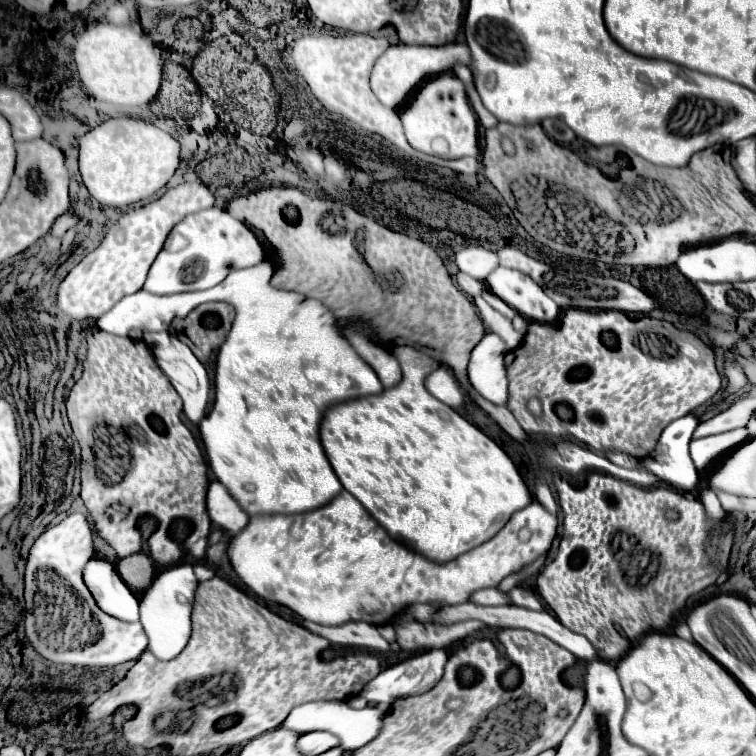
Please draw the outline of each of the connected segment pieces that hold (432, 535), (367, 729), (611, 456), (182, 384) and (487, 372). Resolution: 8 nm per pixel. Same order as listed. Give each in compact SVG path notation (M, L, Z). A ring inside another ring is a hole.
M408 363L404 379L396 387L328 409L320 437L344 489L366 507L388 535L402 545L416 545L416 551L434 563L446 563L494 537L512 513L526 507L532 497L506 451L452 407L430 395L424 379L426 367Z
M312 701L312 703L294 707L282 727L296 731L298 735L304 735L310 731L334 733L336 737L342 739L342 749L348 753L354 753L378 737L382 729L382 719L386 713L388 713L388 707L382 707L382 705L368 705L364 709L352 709L344 701Z
M686 415L686 417L682 417L682 419L672 421L672 423L664 429L664 433L662 433L658 445L656 445L646 457L634 457L634 455L622 453L622 451L604 451L604 457L606 457L610 463L614 463L614 465L618 465L618 467L624 467L624 469L638 469L638 467L642 467L642 469L650 471L652 475L656 475L662 483L672 485L674 489L678 489L679 491L693 491L698 487L700 475L699 472L696 471L692 459L690 459L688 443L690 443L690 439L692 439L696 427L698 427L698 419L696 419L694 415ZM682 429L686 431L686 437L682 437Z
M146 333L142 337L142 341L150 345L158 367L162 367L162 371L166 373L166 377L170 379L170 383L174 385L174 389L182 397L184 415L188 417L188 421L192 425L198 427L202 417L206 415L206 403L208 403L208 391L210 391L210 379L208 379L204 365L196 359L196 355L190 351L190 347L186 343L182 343L178 337L174 337L170 333Z
M488 333L473 349L467 369L476 391L502 407L508 405L509 397L504 353L508 353L506 343L496 333Z

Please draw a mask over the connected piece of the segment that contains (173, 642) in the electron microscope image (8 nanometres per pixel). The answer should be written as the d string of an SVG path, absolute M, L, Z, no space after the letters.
M178 565L170 567L164 573L160 573L152 585L146 589L140 601L140 621L144 625L144 631L148 635L148 649L154 657L162 661L170 661L182 653L182 649L190 641L192 633L192 623L190 623L190 613L192 613L192 603L194 603L194 591L196 591L196 577L192 567Z

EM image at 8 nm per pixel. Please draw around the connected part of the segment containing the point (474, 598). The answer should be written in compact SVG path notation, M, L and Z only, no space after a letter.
M494 587L474 591L468 601L476 603L476 605L508 605L508 597L504 593L500 593L498 589L494 589Z

